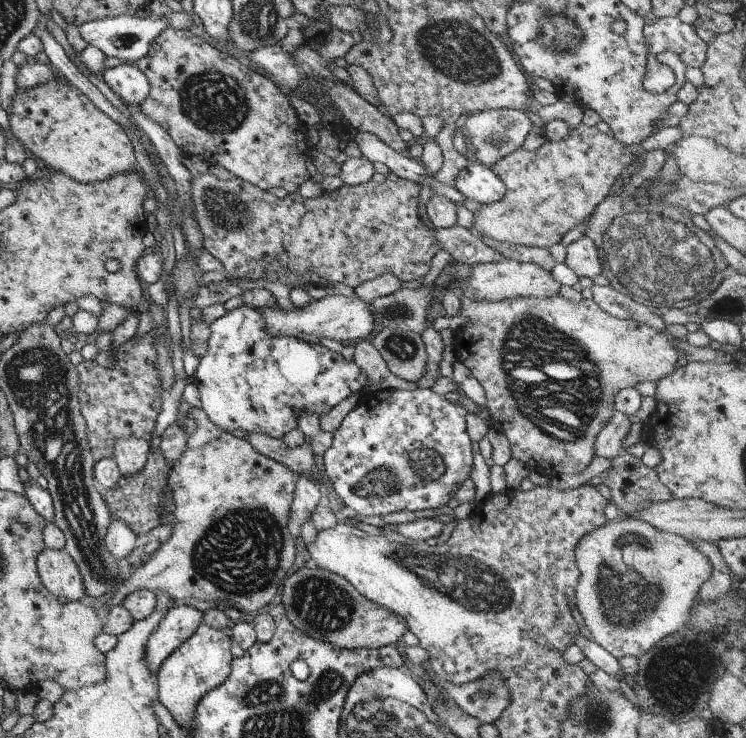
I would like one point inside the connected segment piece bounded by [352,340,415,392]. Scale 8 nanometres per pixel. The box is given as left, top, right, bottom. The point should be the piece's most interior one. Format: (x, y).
(369, 361)

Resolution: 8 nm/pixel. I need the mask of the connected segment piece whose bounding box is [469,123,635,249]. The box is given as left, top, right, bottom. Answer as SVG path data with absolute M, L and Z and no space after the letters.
M583 123L569 129L567 135L558 141L547 140L535 151L519 147L507 156L501 156L493 164L494 173L506 187L505 196L499 202L481 204L481 209L473 214L470 232L480 236L489 236L497 242L513 246L531 246L548 248L559 243L567 230L576 228L585 218L589 218L595 207L608 195L613 183L621 173L635 160L635 155L627 151L626 146L612 136L589 127Z

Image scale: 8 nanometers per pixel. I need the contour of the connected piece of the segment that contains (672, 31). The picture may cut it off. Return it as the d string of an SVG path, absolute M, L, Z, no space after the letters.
M661 17L644 24L643 44L647 46L647 58L665 50L675 52L684 66L700 68L707 46L694 32L692 25L685 24L677 17Z

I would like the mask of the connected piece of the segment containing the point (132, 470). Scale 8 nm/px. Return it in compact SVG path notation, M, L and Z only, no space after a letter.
M117 438L113 444L113 460L119 474L123 478L129 478L137 474L147 460L149 450L148 442L137 440L137 438Z

